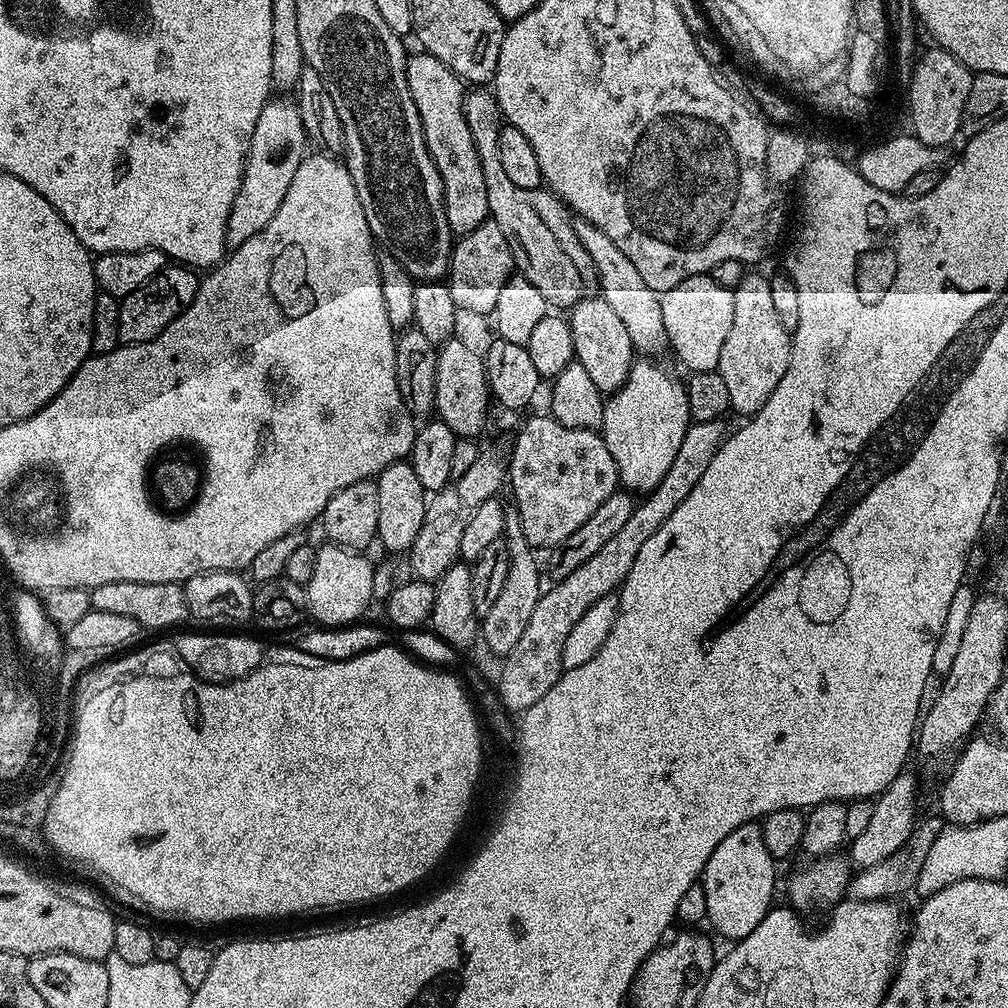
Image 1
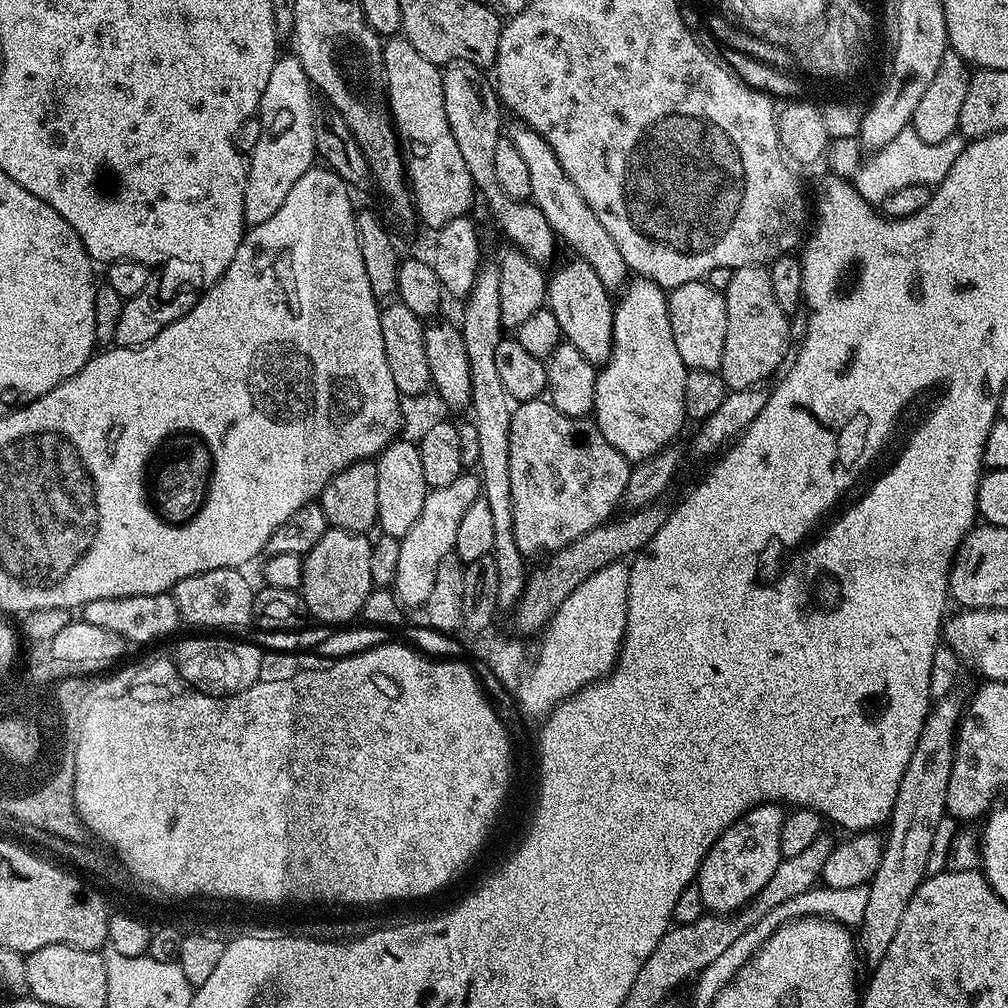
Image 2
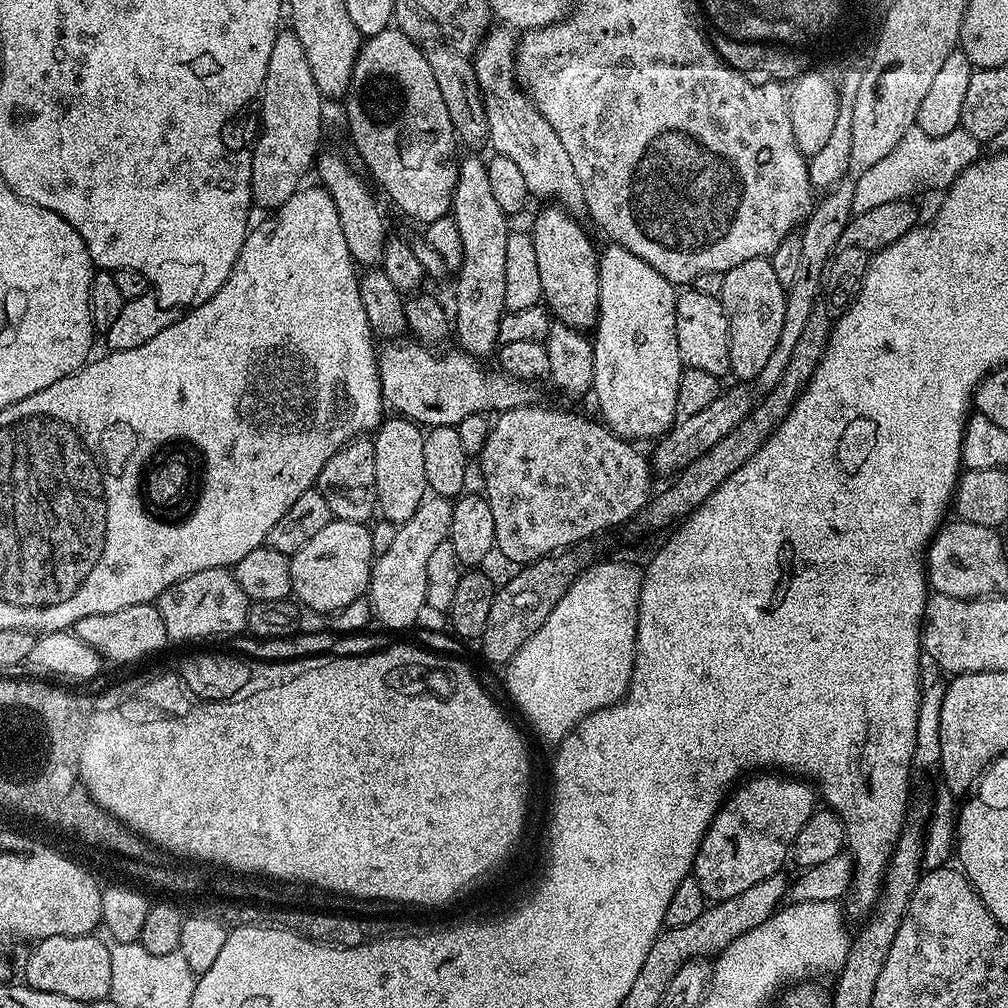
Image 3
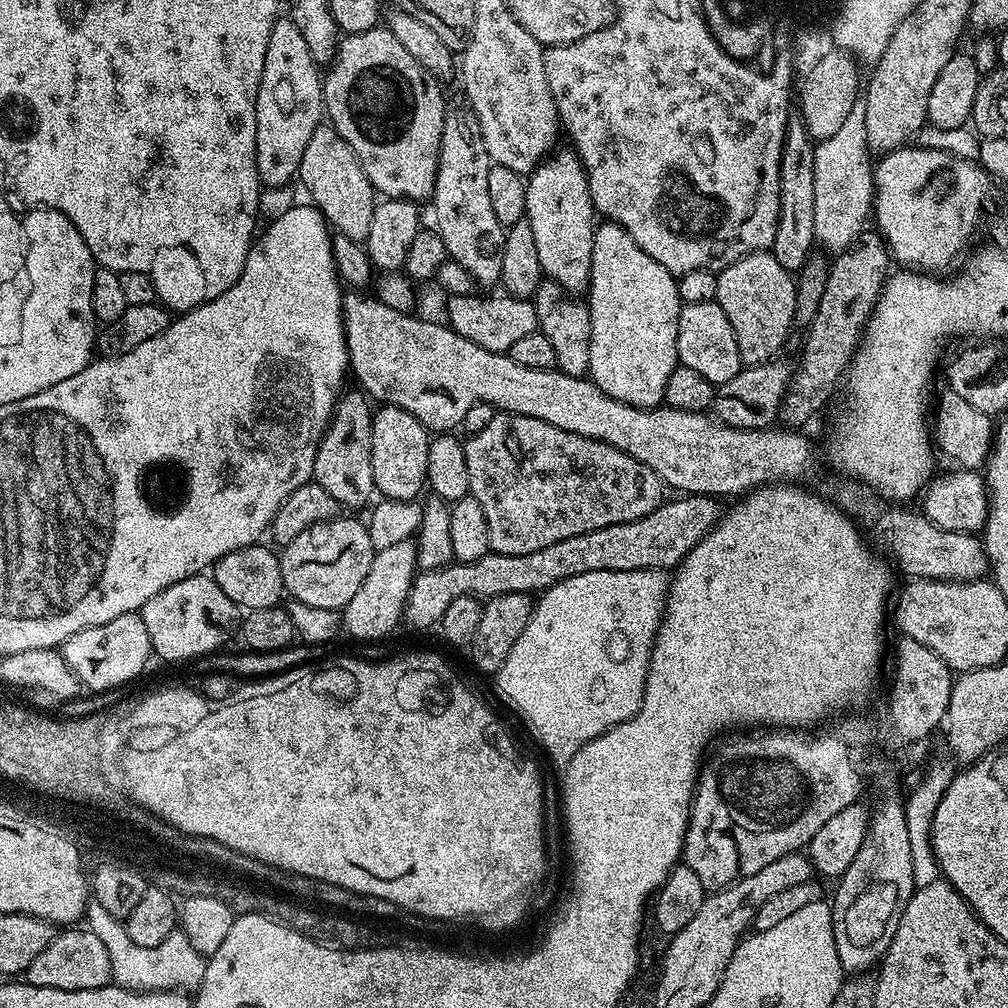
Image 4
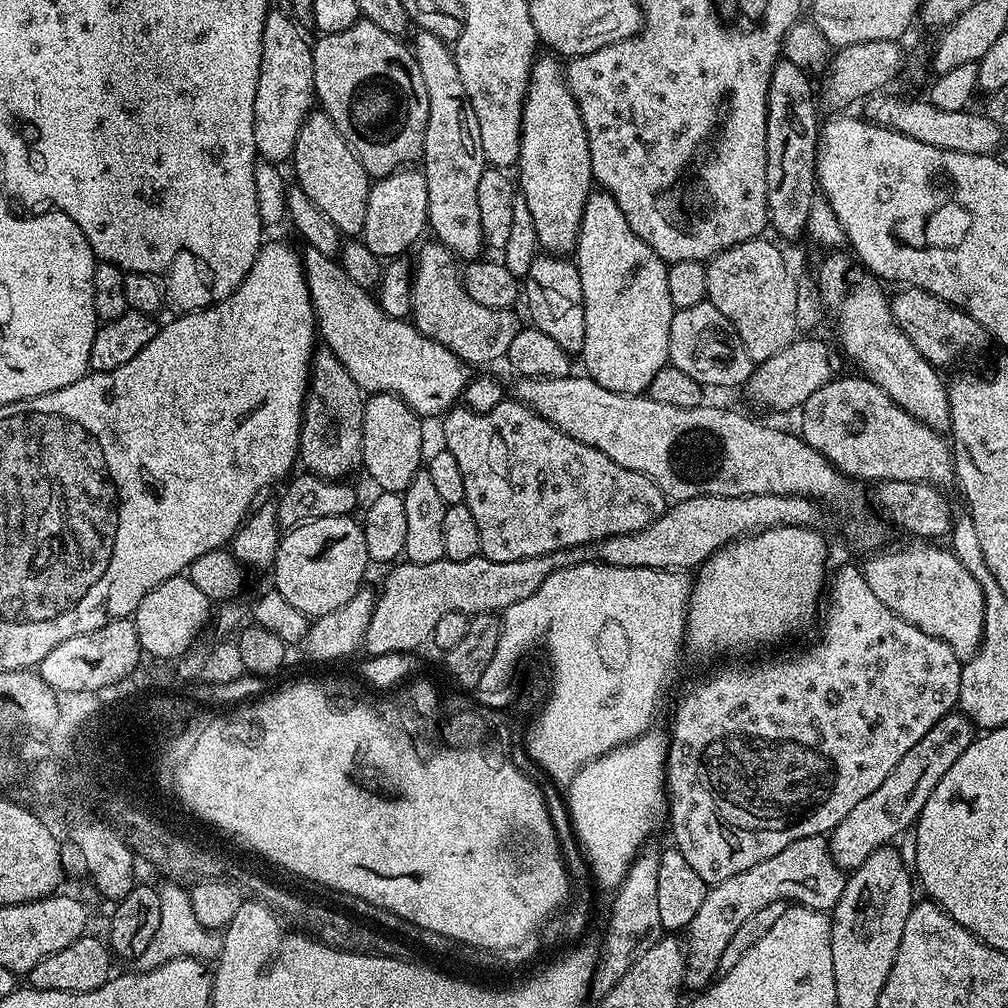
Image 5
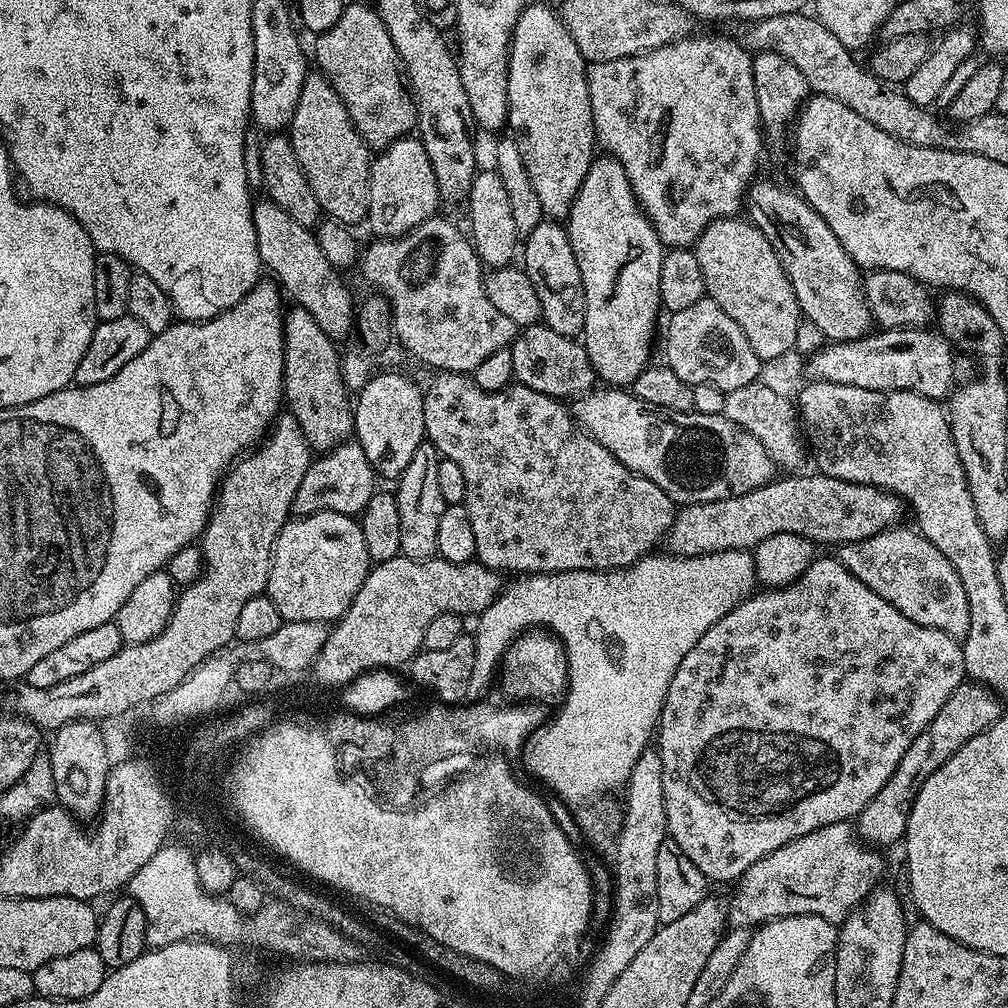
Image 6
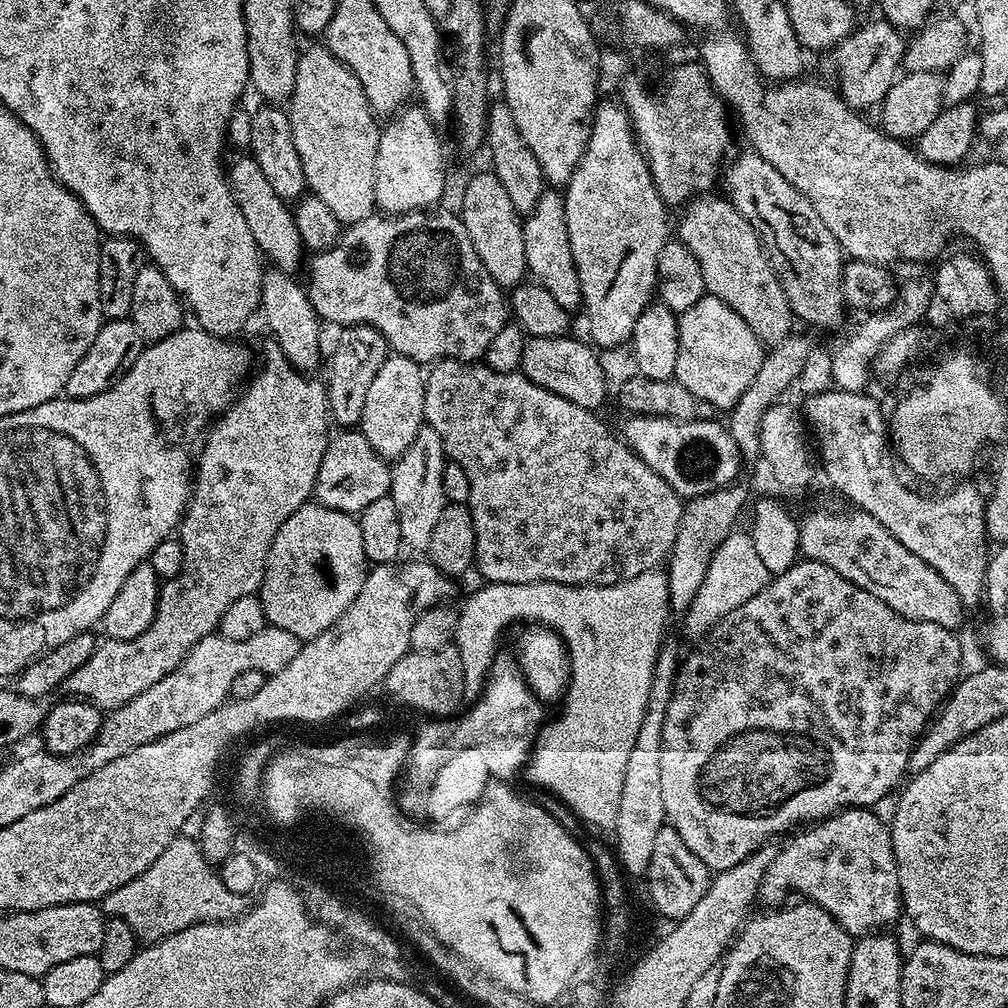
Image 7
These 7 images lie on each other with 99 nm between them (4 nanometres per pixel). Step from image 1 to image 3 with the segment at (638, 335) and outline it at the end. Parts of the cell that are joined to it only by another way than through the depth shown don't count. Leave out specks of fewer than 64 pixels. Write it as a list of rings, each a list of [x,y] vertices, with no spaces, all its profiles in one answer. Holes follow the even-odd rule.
[[[492,26],[480,43],[480,47],[474,53],[472,65],[474,74],[478,80],[482,102],[486,110],[486,122],[488,123],[487,143],[492,144],[491,151],[498,156],[505,156],[517,164],[518,170],[526,178],[526,186],[533,197],[545,196],[545,201],[555,202],[563,206],[580,218],[586,212],[586,198],[582,194],[582,181],[578,179],[578,173],[566,155],[566,150],[559,140],[558,134],[554,134],[554,126],[542,118],[542,114],[536,109],[536,103],[529,98],[527,92],[521,88],[516,80],[516,41],[517,33],[507,26]]]

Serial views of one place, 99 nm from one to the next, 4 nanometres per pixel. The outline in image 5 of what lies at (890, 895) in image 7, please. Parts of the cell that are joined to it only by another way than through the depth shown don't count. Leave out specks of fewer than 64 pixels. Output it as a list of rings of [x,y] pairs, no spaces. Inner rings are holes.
[[[811,836],[798,838],[798,842],[790,842],[786,850],[778,850],[774,858],[766,858],[766,862],[758,862],[758,866],[750,866],[750,870],[742,870],[742,874],[734,874],[734,878],[711,885],[702,907],[686,929],[688,961],[684,971],[685,985],[689,989],[696,988],[692,990],[704,990],[717,979],[722,950],[726,950],[730,937],[738,931],[742,922],[746,922],[746,918],[750,918],[750,914],[754,914],[754,910],[762,910],[762,906],[782,900],[792,906],[827,913],[835,908],[838,898],[842,898],[845,879],[845,869],[834,862],[827,839]]]

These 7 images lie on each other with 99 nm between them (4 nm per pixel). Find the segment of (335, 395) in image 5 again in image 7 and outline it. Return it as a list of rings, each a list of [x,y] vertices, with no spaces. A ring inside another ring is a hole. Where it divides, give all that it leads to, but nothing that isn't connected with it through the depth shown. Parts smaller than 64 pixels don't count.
[[[268,266],[261,271],[260,281],[262,282],[262,290],[260,291],[260,307],[259,311],[264,312],[264,320],[268,323],[268,328],[272,331],[275,347],[282,350],[284,357],[292,363],[293,368],[301,370],[316,370],[312,368],[321,367],[322,356],[320,360],[320,327],[322,321],[317,316],[312,303],[308,298],[308,294],[303,283],[296,281],[297,277],[291,272],[284,272],[275,266]]]

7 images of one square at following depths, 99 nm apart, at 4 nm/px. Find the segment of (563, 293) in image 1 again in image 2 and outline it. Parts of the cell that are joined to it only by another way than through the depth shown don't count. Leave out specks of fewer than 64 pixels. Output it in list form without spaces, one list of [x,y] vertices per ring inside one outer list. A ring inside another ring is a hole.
[[[453,64],[443,69],[442,92],[446,118],[450,122],[454,142],[458,142],[458,151],[466,161],[466,170],[470,170],[470,178],[476,186],[477,193],[482,200],[484,196],[497,226],[504,231],[505,238],[509,240],[507,243],[522,254],[526,254],[526,258],[530,258],[534,263],[548,266],[556,252],[556,244],[558,245],[558,237],[552,231],[550,222],[535,204],[521,202],[506,195],[494,174],[492,146],[502,138],[502,124],[500,128],[502,105],[493,81],[489,77],[487,80],[484,76],[487,76],[485,69],[477,68],[475,64]]]

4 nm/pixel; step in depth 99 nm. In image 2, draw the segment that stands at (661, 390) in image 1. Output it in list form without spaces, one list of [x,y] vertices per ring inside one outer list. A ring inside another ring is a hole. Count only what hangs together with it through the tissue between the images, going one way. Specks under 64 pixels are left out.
[[[632,278],[627,281],[619,296],[614,304],[612,353],[596,374],[594,423],[598,426],[602,438],[606,438],[606,442],[610,442],[614,450],[622,453],[629,462],[639,462],[669,447],[675,441],[672,439],[683,430],[684,424],[686,425],[682,390],[686,386],[689,368],[682,362],[678,346],[674,346],[674,330],[670,330],[665,289],[649,280]]]

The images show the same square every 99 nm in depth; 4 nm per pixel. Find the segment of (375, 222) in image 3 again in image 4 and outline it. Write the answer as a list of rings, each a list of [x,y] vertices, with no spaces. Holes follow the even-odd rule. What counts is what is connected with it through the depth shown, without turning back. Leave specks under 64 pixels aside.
[[[321,126],[310,134],[310,142],[306,142],[306,150],[302,154],[298,180],[304,183],[308,191],[307,199],[319,212],[324,213],[329,229],[351,240],[367,241],[378,193],[370,178],[366,178],[354,150],[350,150],[342,134],[338,134],[335,128]]]

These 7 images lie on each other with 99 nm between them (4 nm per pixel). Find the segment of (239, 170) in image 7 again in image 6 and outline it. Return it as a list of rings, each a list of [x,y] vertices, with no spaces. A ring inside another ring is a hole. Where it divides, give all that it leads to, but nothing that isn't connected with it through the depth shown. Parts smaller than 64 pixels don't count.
[[[257,199],[252,206],[254,218],[254,234],[258,242],[260,263],[277,276],[279,287],[285,293],[293,296],[295,303],[304,308],[326,330],[326,334],[333,338],[341,338],[353,331],[354,328],[354,300],[344,285],[341,273],[330,262],[326,262],[326,254],[316,241],[315,231],[290,218],[286,210],[279,208],[273,200]]]

